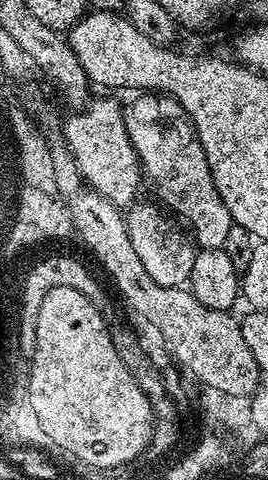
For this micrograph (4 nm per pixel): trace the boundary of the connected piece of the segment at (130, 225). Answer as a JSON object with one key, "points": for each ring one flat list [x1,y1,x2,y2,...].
{"points":[[134,202,128,208,125,224,131,245,135,245,139,261,143,261,143,269,147,269,147,273,151,273,152,279,159,281,159,285,185,287,191,277,191,265,195,265,198,252,194,240,186,232,185,236,156,202,153,202,154,204,141,202]]}

